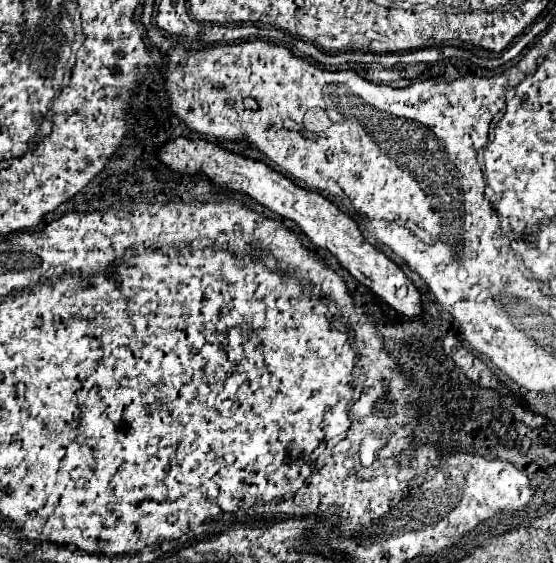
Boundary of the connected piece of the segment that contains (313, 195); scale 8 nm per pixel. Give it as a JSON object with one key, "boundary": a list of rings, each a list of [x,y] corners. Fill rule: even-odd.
{"boundary":[[[178,137],[176,141],[168,141],[164,147],[160,147],[158,159],[164,165],[168,165],[172,171],[178,171],[178,173],[188,173],[188,175],[204,173],[206,177],[212,179],[212,183],[216,183],[220,187],[228,187],[232,191],[242,191],[242,193],[250,195],[254,201],[258,201],[260,205],[268,207],[270,211],[286,217],[286,219],[292,219],[294,223],[300,225],[300,229],[310,237],[310,241],[314,245],[328,249],[342,263],[342,267],[346,267],[364,287],[368,287],[388,307],[392,307],[394,311],[398,311],[400,315],[406,315],[406,317],[416,317],[422,313],[420,293],[412,285],[412,281],[402,273],[402,269],[396,263],[392,263],[382,251],[378,251],[374,245],[366,243],[356,221],[352,221],[346,213],[342,213],[336,205],[332,205],[320,193],[298,187],[286,175],[270,169],[262,161],[230,153],[230,151],[226,151],[210,141],[204,141],[204,139]],[[400,287],[408,289],[406,297],[396,295],[396,291]]]}

